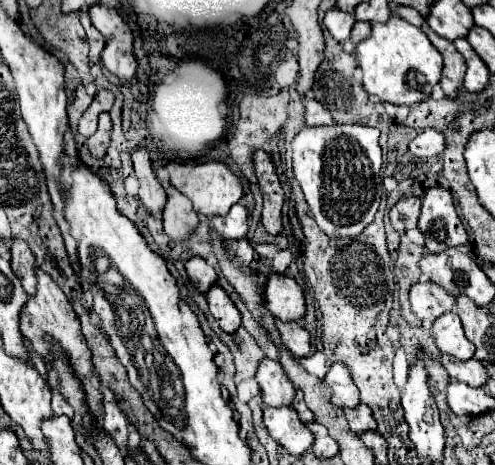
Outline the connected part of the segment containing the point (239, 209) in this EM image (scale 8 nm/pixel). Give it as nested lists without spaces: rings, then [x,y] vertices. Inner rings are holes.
[[[235,204],[225,216],[211,216],[209,228],[213,228],[223,240],[239,240],[247,234],[247,210],[243,204]]]

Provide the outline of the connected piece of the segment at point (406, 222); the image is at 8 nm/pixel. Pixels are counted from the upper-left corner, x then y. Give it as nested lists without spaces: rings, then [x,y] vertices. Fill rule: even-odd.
[[[417,196],[401,198],[389,212],[393,228],[397,232],[405,232],[409,228],[415,228],[417,226],[417,218],[419,218],[419,208],[421,208],[421,200]]]

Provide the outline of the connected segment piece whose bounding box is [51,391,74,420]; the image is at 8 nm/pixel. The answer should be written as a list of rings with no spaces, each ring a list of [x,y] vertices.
[[[51,392],[51,407],[55,415],[66,415],[70,420],[73,420],[74,412],[65,398],[58,392]]]

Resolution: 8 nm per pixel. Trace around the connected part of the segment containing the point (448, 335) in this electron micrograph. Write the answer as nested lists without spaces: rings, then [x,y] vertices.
[[[455,312],[443,314],[439,320],[433,322],[433,340],[441,352],[451,354],[457,360],[473,358],[475,346],[465,338],[463,326]]]

